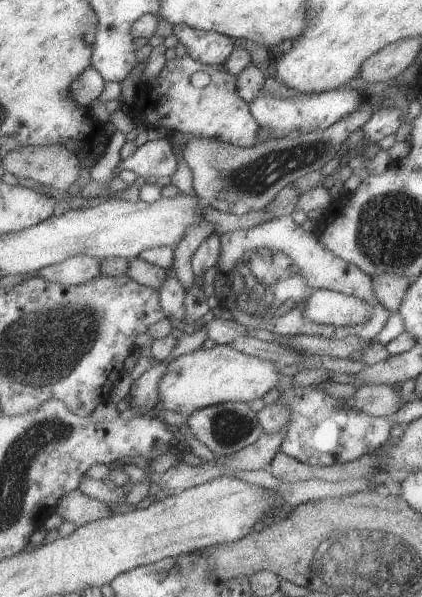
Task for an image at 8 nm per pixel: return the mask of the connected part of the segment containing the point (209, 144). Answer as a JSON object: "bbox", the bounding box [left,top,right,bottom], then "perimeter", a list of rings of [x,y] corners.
{"bbox":[181,102,381,216],"perimeter":[[[364,102],[354,112],[321,131],[310,131],[278,140],[258,142],[250,148],[238,148],[213,138],[192,136],[185,139],[181,157],[190,169],[193,191],[205,206],[242,216],[266,208],[281,188],[320,169],[339,154],[348,134],[364,126],[381,103]]]}

